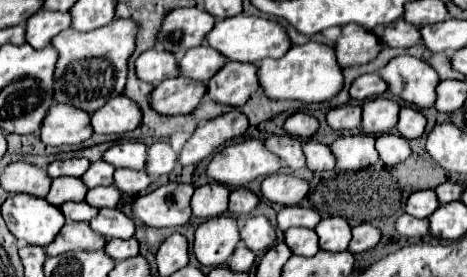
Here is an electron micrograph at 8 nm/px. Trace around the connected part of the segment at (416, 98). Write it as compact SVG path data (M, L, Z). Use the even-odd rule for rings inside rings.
M396 56L378 74L388 84L388 92L406 104L430 108L436 100L440 78L434 68L414 56Z

